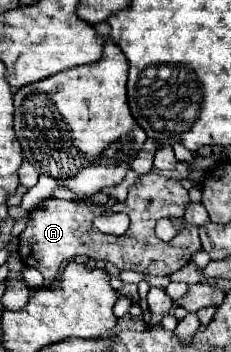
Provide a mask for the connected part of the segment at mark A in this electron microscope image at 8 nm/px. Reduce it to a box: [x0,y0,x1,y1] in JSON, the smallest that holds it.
[18,174,200,282]

